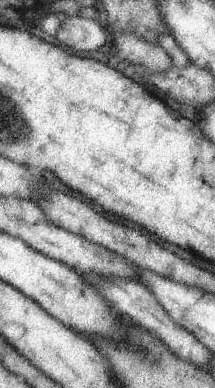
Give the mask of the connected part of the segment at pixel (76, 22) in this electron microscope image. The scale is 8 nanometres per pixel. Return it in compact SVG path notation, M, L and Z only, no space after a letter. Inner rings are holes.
M66 17L56 33L58 43L62 47L70 47L74 51L90 53L104 45L104 29L98 25L98 21L82 19L82 17Z

